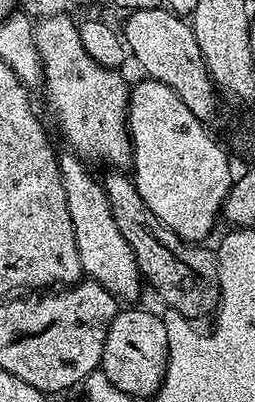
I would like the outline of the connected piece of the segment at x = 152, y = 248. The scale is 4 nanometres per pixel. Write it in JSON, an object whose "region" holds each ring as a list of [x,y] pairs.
{"region":[[[111,170],[108,176],[102,177],[101,183],[107,191],[109,210],[113,210],[113,218],[125,242],[133,250],[137,258],[139,273],[144,281],[164,300],[167,308],[177,310],[177,314],[186,320],[200,322],[212,315],[219,307],[219,258],[199,242],[183,240],[137,194],[134,179],[126,171]]]}

